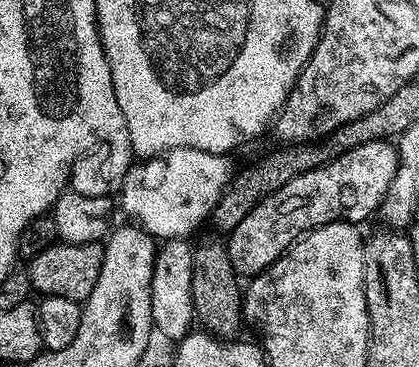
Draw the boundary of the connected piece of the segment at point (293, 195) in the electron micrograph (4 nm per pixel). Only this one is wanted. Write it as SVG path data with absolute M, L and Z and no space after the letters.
M383 140L360 144L356 148L344 152L338 158L334 158L331 162L325 162L323 166L317 166L292 180L288 180L288 184L276 188L276 192L272 192L267 198L259 200L250 209L248 216L244 216L244 220L240 220L240 224L236 224L236 228L225 239L224 245L235 274L239 276L261 274L274 261L281 258L298 239L305 238L306 233L315 230L317 226L332 224L339 219L344 222L362 224L365 218L370 218L373 214L375 217L379 213L384 196L396 176L397 167L397 145L393 141Z

